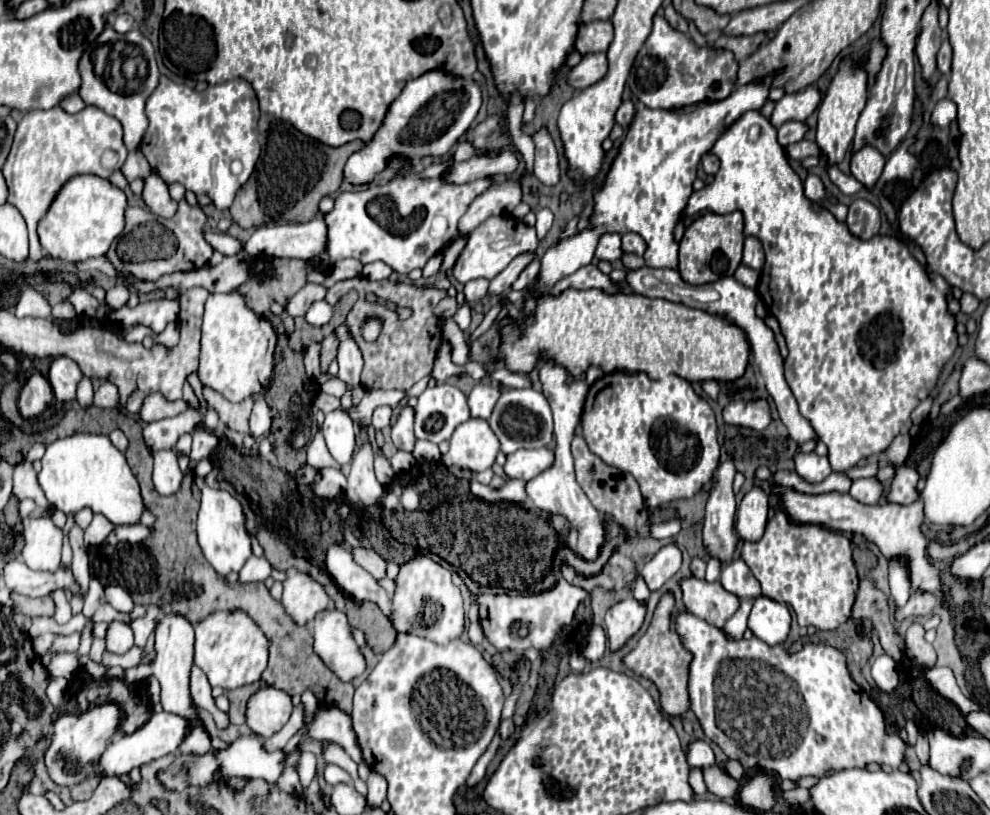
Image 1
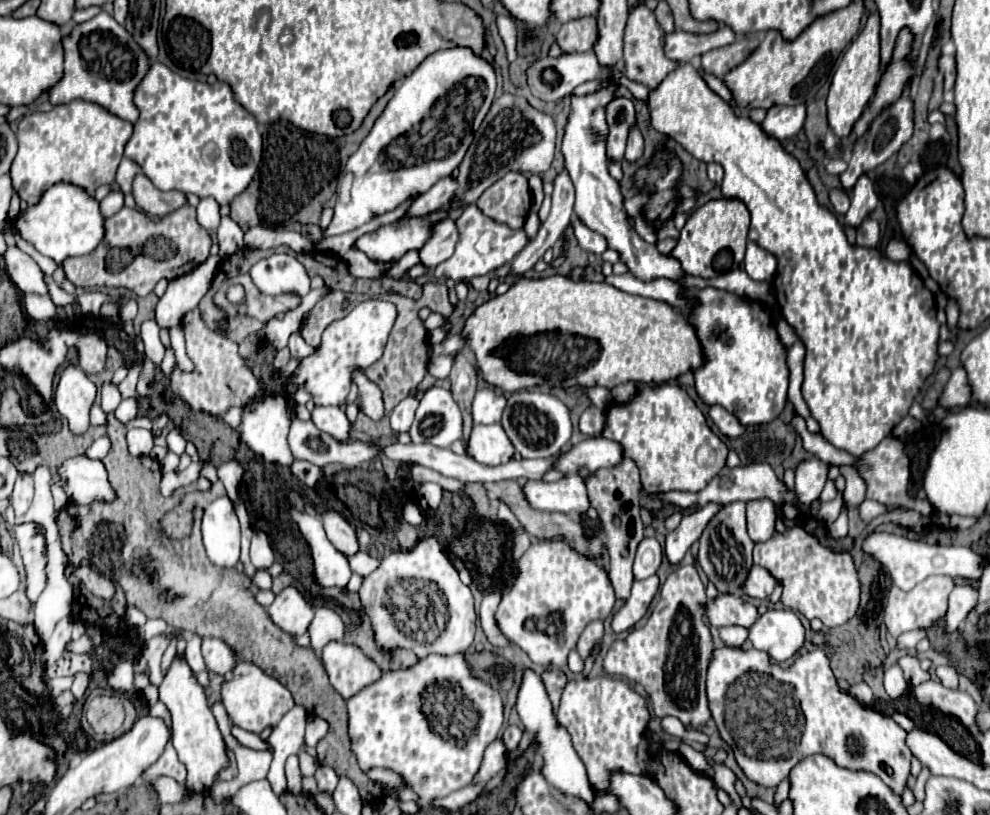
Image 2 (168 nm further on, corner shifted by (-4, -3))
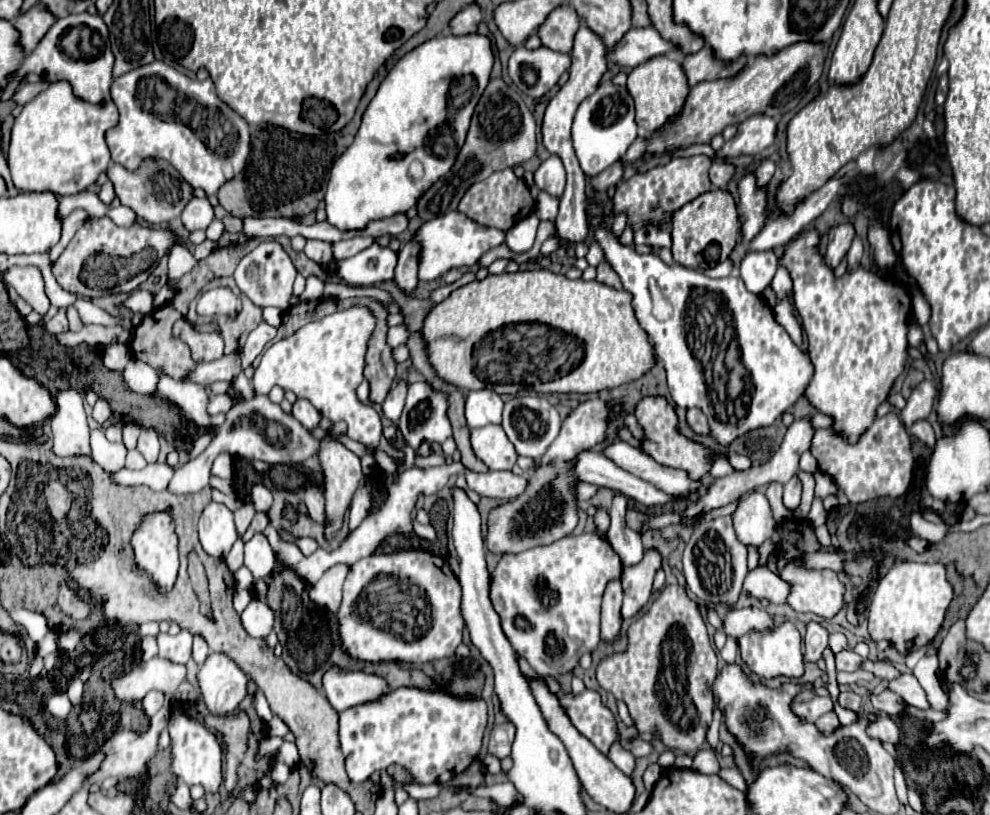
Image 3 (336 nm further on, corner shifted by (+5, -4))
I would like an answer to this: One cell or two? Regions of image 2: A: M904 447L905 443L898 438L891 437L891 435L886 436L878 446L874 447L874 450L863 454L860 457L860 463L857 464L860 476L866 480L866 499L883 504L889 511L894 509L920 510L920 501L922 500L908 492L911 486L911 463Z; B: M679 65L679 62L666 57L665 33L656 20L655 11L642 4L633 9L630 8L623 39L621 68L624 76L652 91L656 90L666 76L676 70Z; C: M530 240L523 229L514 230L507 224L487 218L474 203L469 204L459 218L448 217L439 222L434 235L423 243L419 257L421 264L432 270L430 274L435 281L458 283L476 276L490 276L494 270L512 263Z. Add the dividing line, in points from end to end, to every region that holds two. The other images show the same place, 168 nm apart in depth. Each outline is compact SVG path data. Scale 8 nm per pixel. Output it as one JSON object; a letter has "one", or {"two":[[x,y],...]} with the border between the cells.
{"A":"one","B":"one","C":{"two":[[456,219],[454,223],[457,226],[458,241],[454,246],[453,253],[431,269]]}}

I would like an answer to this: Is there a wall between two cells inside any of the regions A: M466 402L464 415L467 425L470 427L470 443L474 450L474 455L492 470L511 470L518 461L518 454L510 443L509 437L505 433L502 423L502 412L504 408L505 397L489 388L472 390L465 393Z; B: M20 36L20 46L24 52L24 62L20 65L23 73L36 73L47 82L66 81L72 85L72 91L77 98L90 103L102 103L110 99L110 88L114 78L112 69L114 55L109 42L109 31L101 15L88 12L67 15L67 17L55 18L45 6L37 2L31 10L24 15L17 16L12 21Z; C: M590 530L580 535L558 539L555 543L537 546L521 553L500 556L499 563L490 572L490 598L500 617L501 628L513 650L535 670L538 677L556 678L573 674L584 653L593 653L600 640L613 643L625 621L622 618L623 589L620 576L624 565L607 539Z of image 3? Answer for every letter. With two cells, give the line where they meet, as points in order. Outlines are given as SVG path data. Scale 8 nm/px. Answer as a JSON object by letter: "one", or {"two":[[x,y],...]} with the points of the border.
{"A":{"two":[[499,424],[489,423],[471,430]]},"B":{"two":[[56,18],[32,51],[24,57]]},"C":{"two":[[619,580],[611,580],[606,585],[601,597],[599,610],[600,639]]}}

